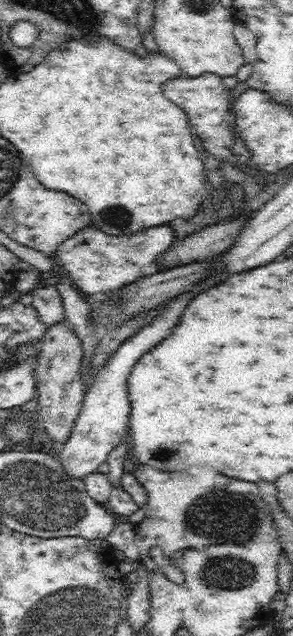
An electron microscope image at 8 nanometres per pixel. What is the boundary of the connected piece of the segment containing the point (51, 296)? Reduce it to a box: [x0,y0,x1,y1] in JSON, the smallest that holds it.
[31,285,66,328]

